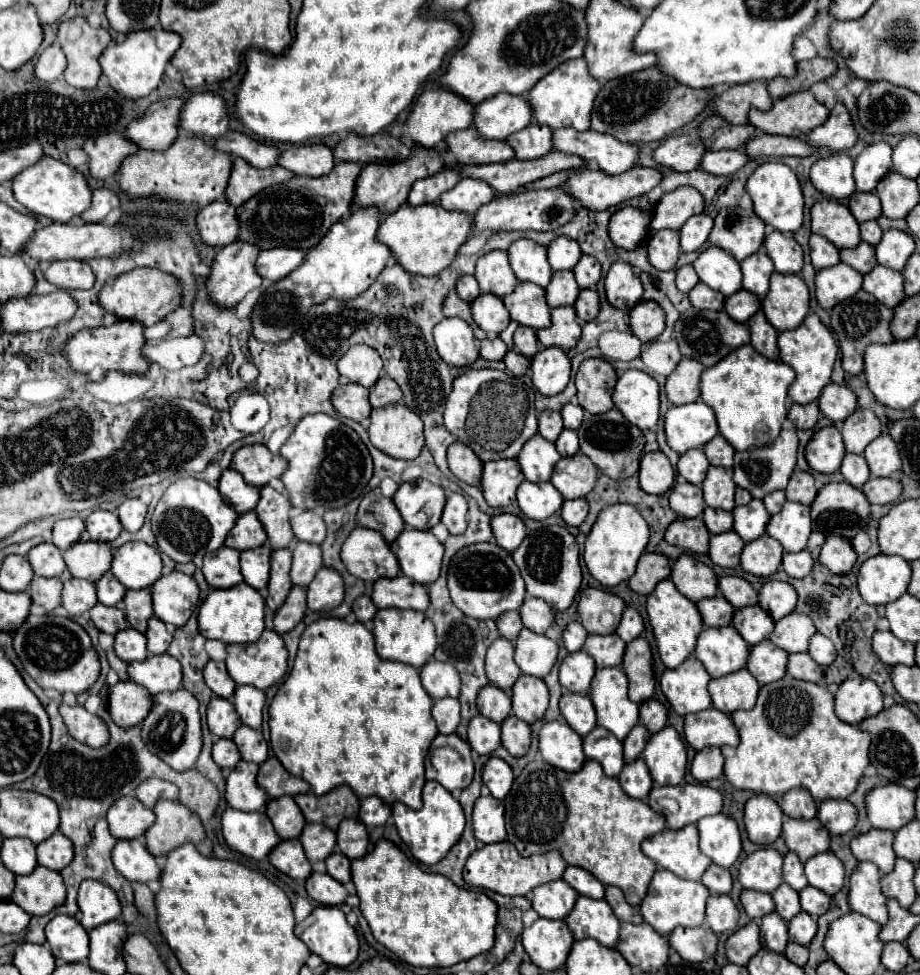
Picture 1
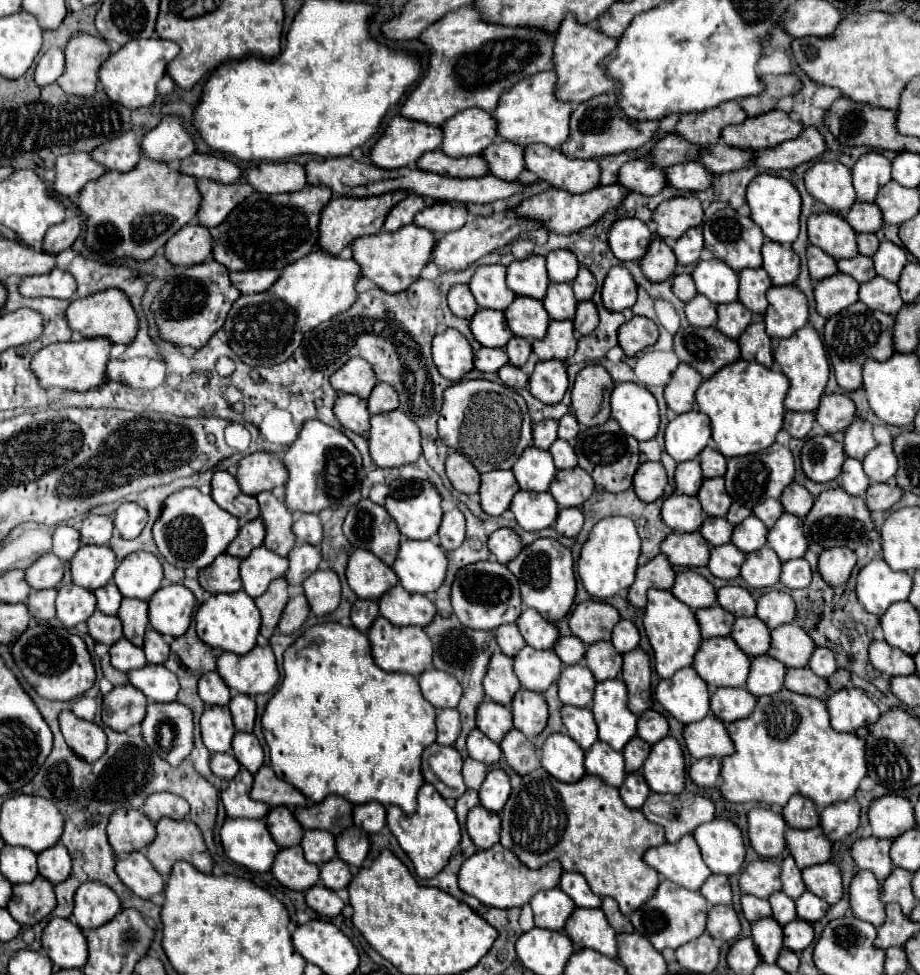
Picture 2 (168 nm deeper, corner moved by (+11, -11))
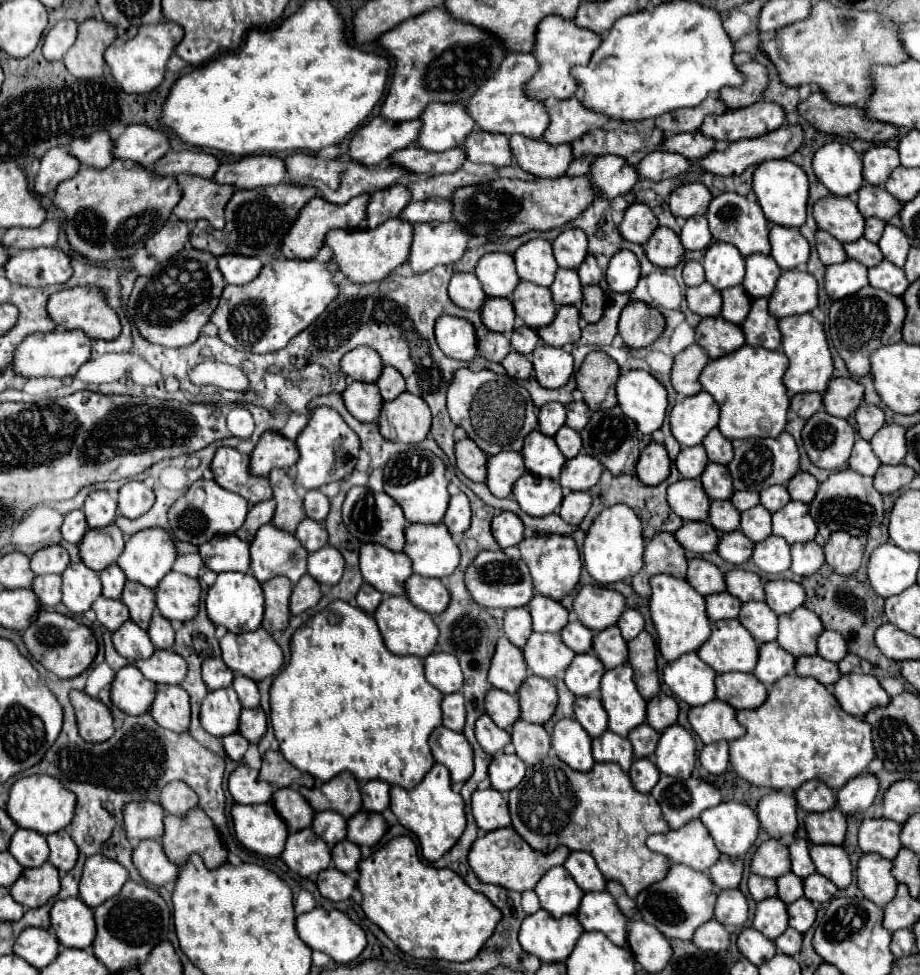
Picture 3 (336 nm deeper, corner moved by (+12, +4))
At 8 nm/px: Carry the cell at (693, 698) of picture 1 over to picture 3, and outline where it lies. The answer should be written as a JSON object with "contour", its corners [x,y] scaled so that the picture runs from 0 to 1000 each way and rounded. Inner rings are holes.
{"contour":[[[745,670],[721,688],[721,698],[727,703],[732,713],[751,725],[777,717],[777,694],[779,690],[764,680],[758,670]]]}

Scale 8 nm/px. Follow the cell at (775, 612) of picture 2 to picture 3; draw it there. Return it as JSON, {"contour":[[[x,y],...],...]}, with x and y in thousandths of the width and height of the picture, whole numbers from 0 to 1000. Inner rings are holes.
{"contour":[[[849,594],[836,596],[832,600],[832,610],[834,610],[834,621],[847,631],[860,629],[858,625],[864,627],[875,618],[875,606],[864,596],[849,596]]]}

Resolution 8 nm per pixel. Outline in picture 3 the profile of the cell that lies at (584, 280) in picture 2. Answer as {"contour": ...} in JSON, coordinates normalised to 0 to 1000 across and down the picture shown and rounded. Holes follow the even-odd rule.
{"contour":[[[638,262],[638,266],[634,268],[634,272],[627,276],[627,280],[629,280],[634,292],[649,292],[655,286],[658,278],[649,272],[647,262]]]}

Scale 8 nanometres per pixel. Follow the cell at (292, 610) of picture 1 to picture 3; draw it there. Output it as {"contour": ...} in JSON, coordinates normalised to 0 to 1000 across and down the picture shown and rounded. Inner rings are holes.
{"contour":[[[329,590],[325,598],[321,598],[318,608],[316,608],[316,629],[327,631],[329,627],[342,623],[347,614],[349,614],[347,598],[338,590]]]}

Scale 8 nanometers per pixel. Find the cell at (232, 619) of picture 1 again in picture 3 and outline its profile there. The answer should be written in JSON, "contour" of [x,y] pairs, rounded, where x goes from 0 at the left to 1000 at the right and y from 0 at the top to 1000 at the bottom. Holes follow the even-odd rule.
{"contour":[[[238,588],[234,600],[225,608],[225,631],[234,641],[247,643],[251,649],[264,649],[264,647],[277,647],[284,643],[286,637],[286,604],[284,598],[273,588]]]}

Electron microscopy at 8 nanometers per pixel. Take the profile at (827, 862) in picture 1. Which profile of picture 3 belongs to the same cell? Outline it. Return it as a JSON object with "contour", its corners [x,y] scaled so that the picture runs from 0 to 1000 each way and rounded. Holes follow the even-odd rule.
{"contour":[[[882,867],[882,881],[892,897],[903,902],[912,912],[921,912],[927,902],[923,877],[912,867]]]}

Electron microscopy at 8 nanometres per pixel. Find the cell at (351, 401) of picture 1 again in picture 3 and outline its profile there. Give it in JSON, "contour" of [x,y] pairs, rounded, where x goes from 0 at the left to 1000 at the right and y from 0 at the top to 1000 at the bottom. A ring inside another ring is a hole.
{"contour":[[[384,391],[375,403],[373,403],[373,409],[375,409],[375,417],[377,422],[395,432],[395,434],[405,434],[410,432],[412,428],[412,422],[414,422],[414,415],[416,415],[416,409],[414,409],[414,403],[412,403],[412,397],[408,393],[395,393],[395,391]]]}

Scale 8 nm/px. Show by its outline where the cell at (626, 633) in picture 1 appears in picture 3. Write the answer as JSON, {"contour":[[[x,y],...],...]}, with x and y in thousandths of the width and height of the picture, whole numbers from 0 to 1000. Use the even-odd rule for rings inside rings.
{"contour":[[[679,625],[677,633],[673,635],[671,641],[673,641],[675,649],[677,649],[677,655],[686,657],[686,655],[690,655],[701,645],[701,635],[699,635],[699,631],[695,627]]]}

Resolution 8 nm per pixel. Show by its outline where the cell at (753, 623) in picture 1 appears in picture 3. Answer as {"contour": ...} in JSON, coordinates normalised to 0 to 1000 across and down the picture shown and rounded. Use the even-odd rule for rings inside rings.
{"contour":[[[814,616],[808,618],[803,637],[808,639],[808,643],[825,657],[825,659],[834,659],[834,657],[842,657],[845,655],[845,641],[847,641],[847,633],[842,627],[836,625],[836,621],[832,616]]]}

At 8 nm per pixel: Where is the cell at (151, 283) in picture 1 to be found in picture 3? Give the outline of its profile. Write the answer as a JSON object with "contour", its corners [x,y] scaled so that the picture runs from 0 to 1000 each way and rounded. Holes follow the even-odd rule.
{"contour":[[[82,294],[82,296],[68,296],[53,305],[51,309],[51,321],[58,327],[58,331],[71,339],[90,339],[97,348],[125,348],[132,342],[132,331],[127,321],[116,313],[112,301],[105,294]]]}

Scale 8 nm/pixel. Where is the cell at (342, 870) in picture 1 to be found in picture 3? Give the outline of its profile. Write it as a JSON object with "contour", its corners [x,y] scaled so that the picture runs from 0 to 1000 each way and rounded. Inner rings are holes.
{"contour":[[[371,863],[368,867],[362,869],[360,873],[360,879],[362,879],[362,887],[373,893],[373,895],[382,895],[388,891],[390,883],[392,883],[392,873],[390,873],[390,867],[382,865],[382,863]]]}

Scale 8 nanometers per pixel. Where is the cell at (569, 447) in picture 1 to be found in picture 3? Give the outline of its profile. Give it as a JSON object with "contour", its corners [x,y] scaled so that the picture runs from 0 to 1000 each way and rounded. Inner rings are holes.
{"contour":[[[612,436],[612,440],[608,440],[608,444],[603,446],[603,452],[614,469],[625,469],[632,465],[632,446],[629,446],[629,442],[625,442],[616,436]]]}

